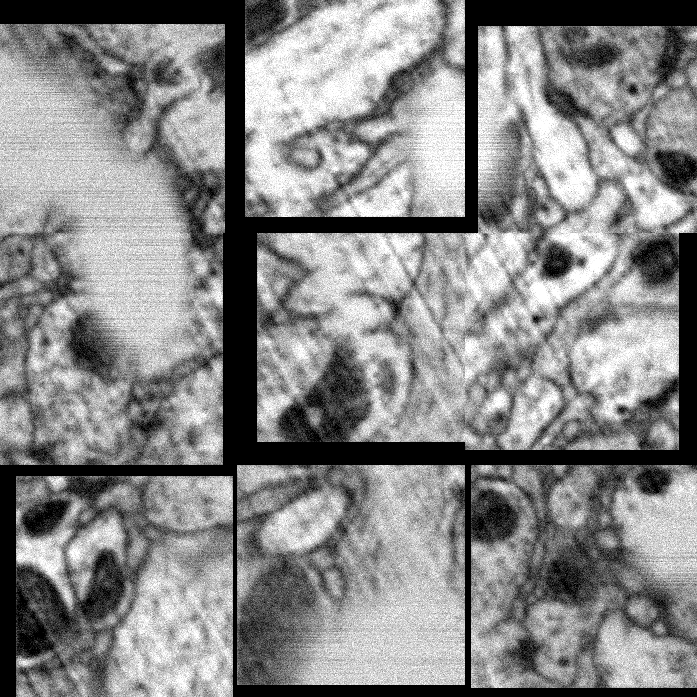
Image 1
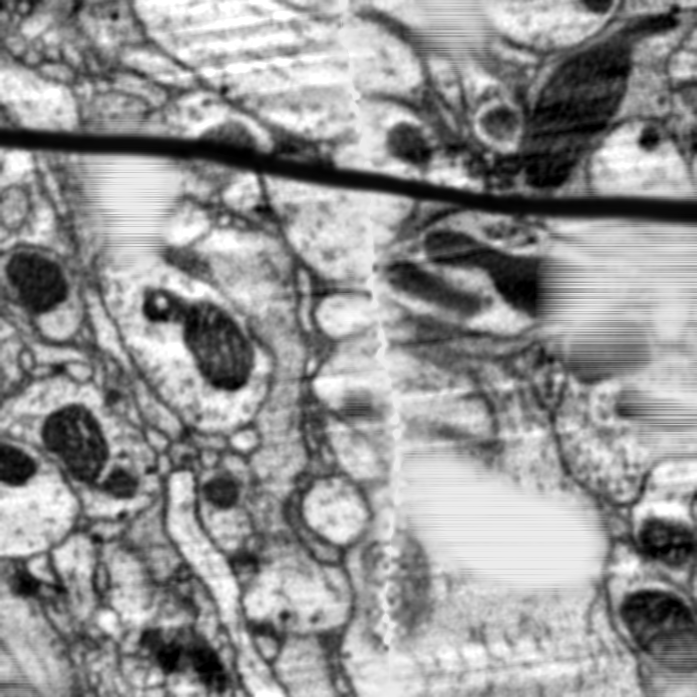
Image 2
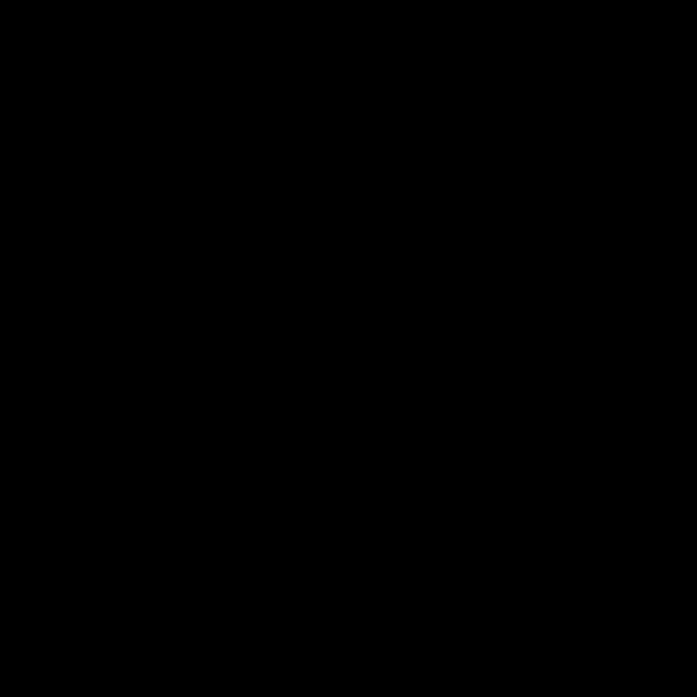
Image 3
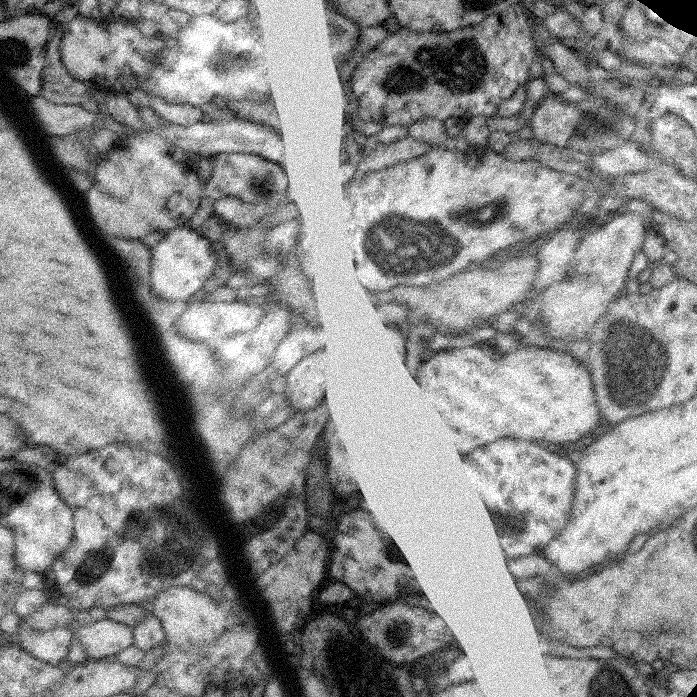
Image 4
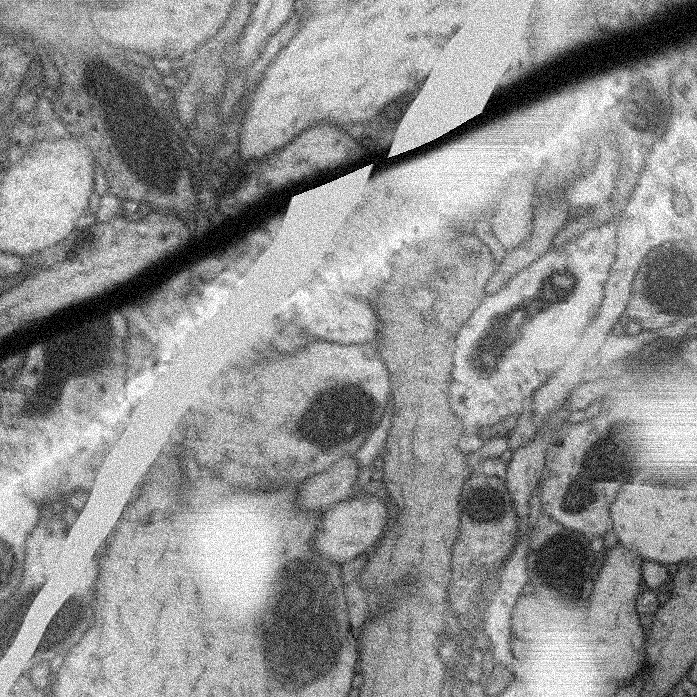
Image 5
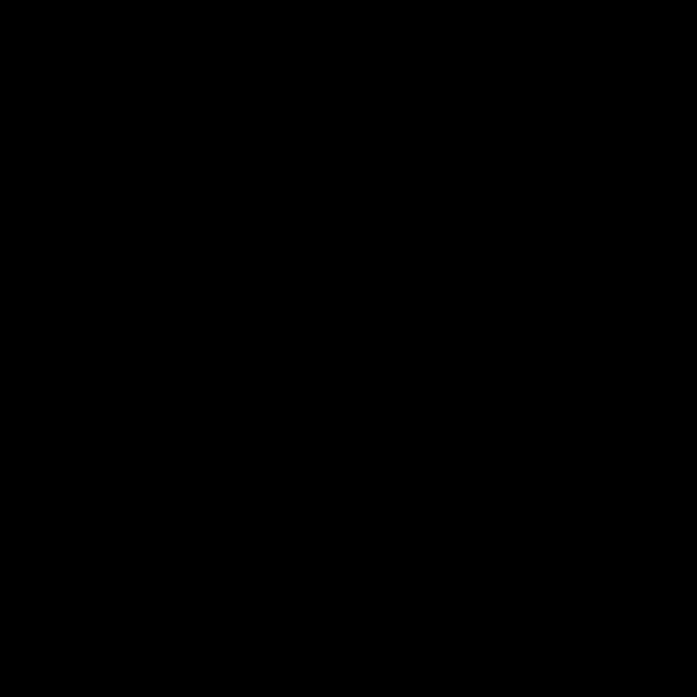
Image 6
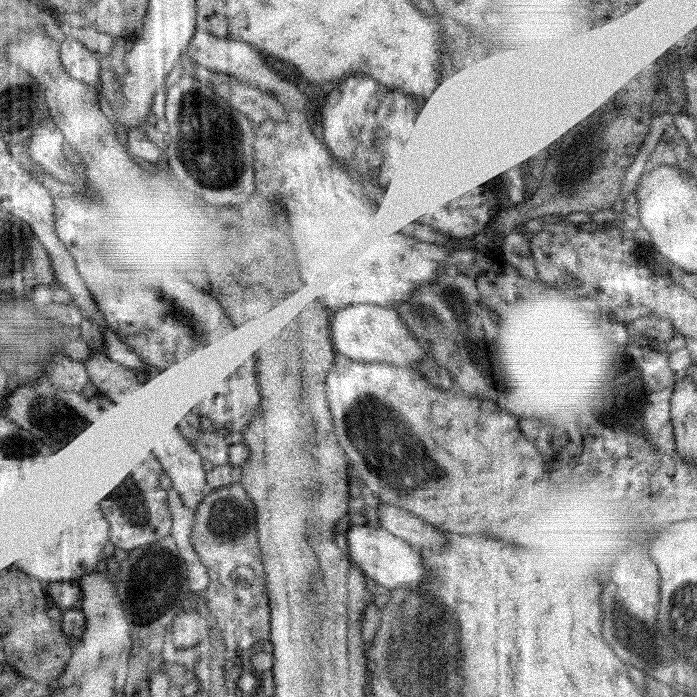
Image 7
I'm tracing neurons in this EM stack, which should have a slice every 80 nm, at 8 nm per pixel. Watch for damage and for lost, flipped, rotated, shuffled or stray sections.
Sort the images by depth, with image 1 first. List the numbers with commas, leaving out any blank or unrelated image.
1, 7, 5, 2, 4

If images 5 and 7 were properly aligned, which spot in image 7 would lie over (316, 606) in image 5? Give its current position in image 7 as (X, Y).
(406, 624)

